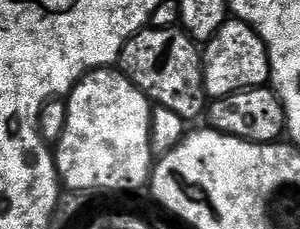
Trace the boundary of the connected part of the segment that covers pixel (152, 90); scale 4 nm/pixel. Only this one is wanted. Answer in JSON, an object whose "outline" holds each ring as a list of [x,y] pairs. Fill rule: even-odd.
{"outline":[[[147,26],[139,31],[120,54],[119,70],[125,77],[144,92],[153,104],[174,109],[185,121],[192,121],[205,114],[210,100],[204,94],[204,60],[201,48],[195,39],[186,34],[179,26]]]}

